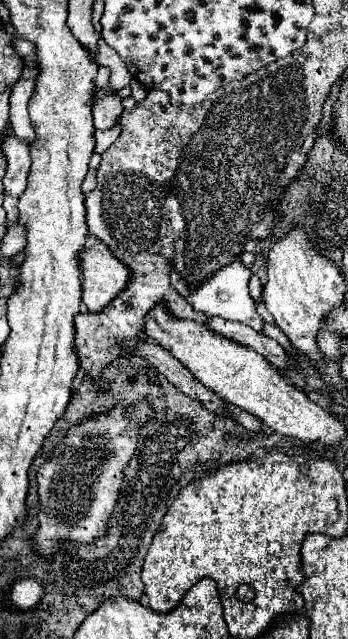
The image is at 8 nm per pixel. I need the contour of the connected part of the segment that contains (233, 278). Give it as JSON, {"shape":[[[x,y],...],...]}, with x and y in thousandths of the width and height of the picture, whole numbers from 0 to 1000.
{"shape":[[[687,407],[629,419],[624,426],[612,426],[595,438],[583,438],[578,444],[566,448],[543,448],[537,438],[520,435],[520,429],[497,419],[491,423],[491,448],[566,485],[566,488],[583,488],[595,498],[606,495],[635,495],[647,501],[675,501],[675,504],[698,504],[721,513],[739,513],[744,520],[756,520],[756,501],[750,495],[739,491],[733,485],[733,476],[727,476],[727,466],[716,463],[716,435],[721,435],[721,423],[693,413]]]}

